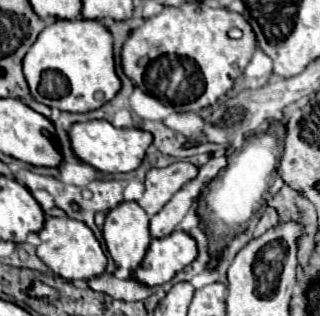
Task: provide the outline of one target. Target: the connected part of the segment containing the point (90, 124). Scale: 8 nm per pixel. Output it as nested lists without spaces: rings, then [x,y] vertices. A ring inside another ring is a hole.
[[[86,121],[86,123],[74,123],[68,131],[70,145],[74,155],[84,161],[86,165],[94,167],[100,173],[128,173],[134,171],[142,159],[146,147],[152,143],[152,135],[148,131],[140,129],[116,129],[108,121]]]

